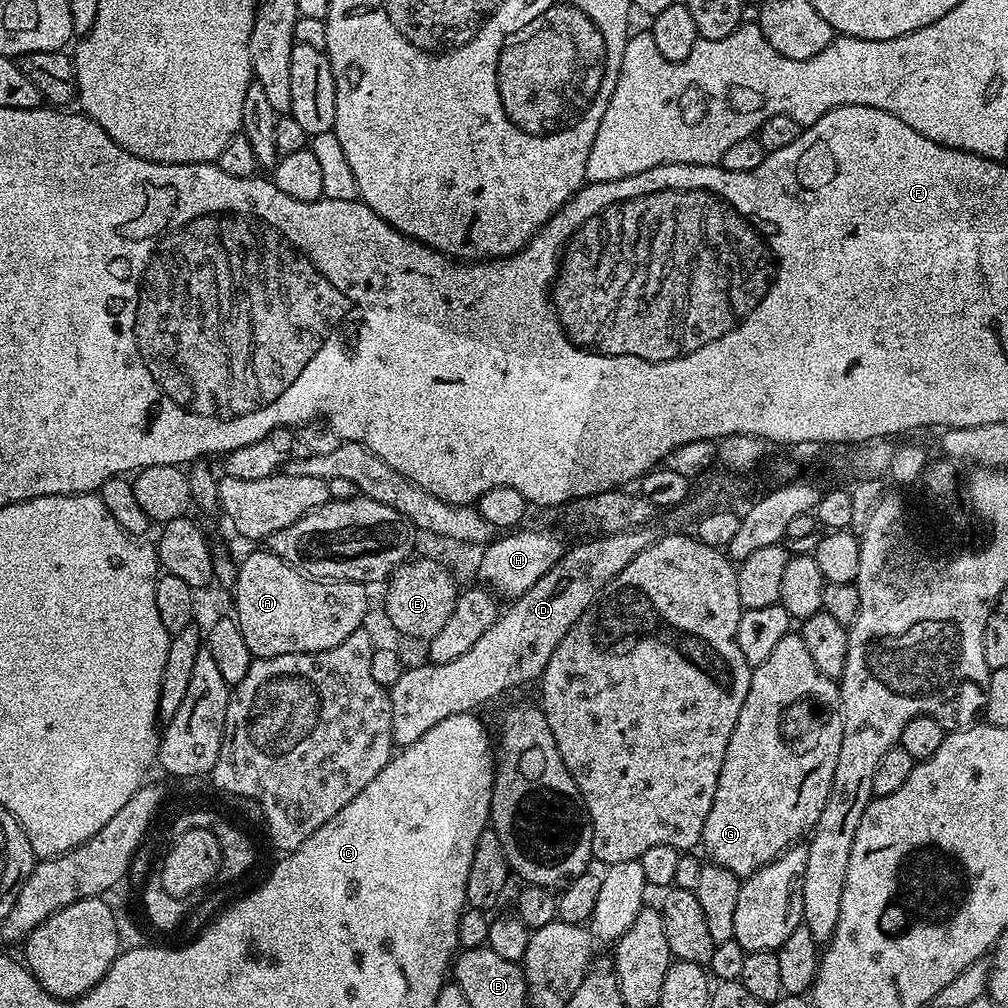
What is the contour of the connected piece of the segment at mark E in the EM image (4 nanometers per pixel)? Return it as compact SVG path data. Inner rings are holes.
M409 558L397 566L386 581L384 612L388 620L404 636L428 642L450 619L458 595L456 580L449 569L434 558Z

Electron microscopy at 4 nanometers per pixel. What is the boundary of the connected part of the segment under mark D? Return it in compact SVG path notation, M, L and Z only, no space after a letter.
M645 526L609 536L593 536L585 539L583 541L585 544L576 544L573 548L571 545L565 551L564 557L546 574L542 574L542 578L538 578L538 582L534 582L534 586L530 586L530 590L526 590L526 594L515 597L509 603L512 605L509 606L508 612L501 611L497 615L494 626L490 626L490 630L486 630L478 638L478 642L466 651L466 654L445 664L423 662L417 668L405 667L402 678L398 678L398 682L394 682L394 686L388 692L390 714L392 715L393 745L403 746L418 742L418 738L422 738L422 734L426 734L426 730L438 726L438 722L442 722L442 718L450 718L454 714L463 712L472 712L479 704L484 704L487 700L492 700L495 696L510 691L511 688L520 688L523 684L530 683L531 680L532 683L539 681L546 670L546 662L550 662L550 654L554 654L558 642L562 642L562 638L566 638L568 631L576 625L578 618L582 618L584 611L595 602L600 591L619 572L626 570L626 566L630 566L630 562L634 562L634 558L638 558L638 554L642 554L642 550L646 550L652 545L654 539L652 530L651 527Z

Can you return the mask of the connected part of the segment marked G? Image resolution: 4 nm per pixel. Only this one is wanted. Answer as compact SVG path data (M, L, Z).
M789 634L779 640L778 646L766 657L766 662L755 665L750 678L750 690L746 694L746 702L742 702L742 710L738 714L738 722L734 726L734 734L730 734L730 742L726 746L726 758L722 762L722 770L718 774L718 786L714 794L714 802L710 814L706 814L706 826L702 826L700 844L708 851L707 859L718 867L730 870L741 878L754 874L762 866L782 855L801 838L807 837L815 828L818 818L828 801L828 795L834 782L834 766L838 766L838 750L842 750L842 726L844 715L840 709L840 690L837 681L822 674L818 666L814 666L814 658L810 650L806 650L806 642L798 634Z

